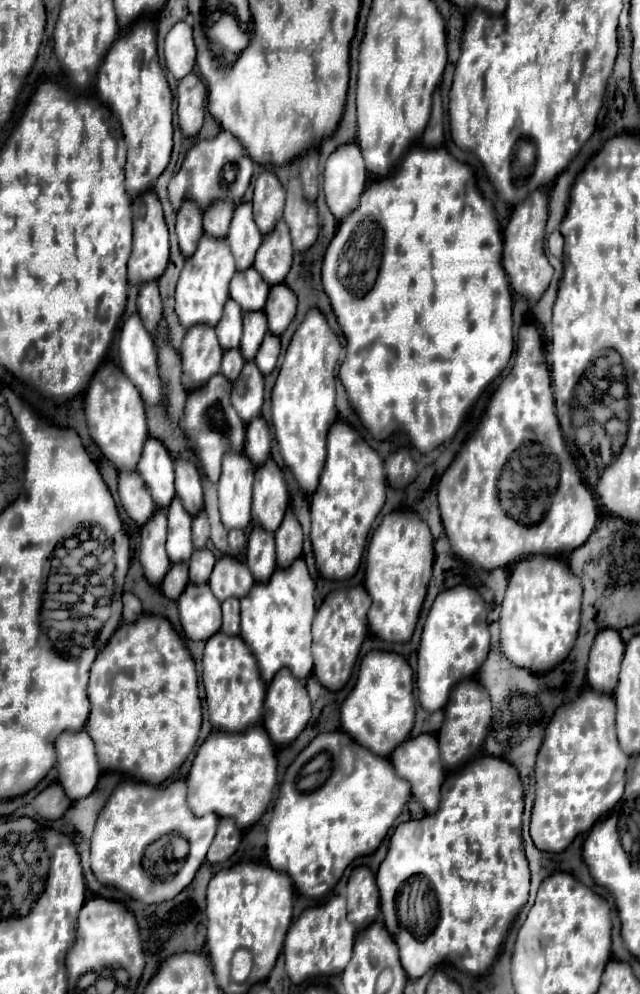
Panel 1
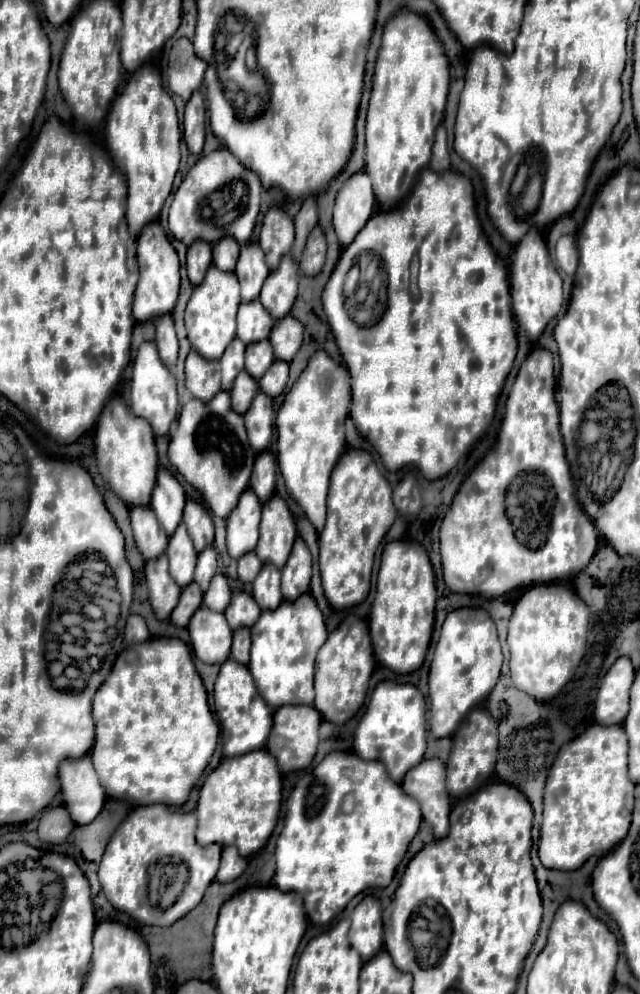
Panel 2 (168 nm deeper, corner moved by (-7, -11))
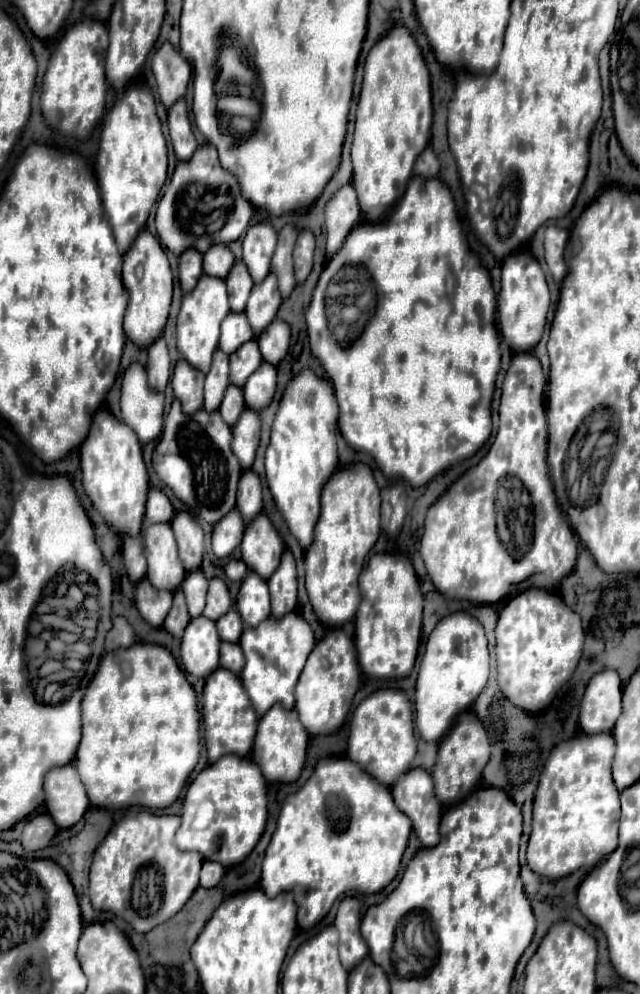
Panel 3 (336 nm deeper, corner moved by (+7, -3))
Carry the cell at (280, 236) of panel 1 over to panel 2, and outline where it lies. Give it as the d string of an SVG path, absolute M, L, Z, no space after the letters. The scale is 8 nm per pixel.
M285 254L275 270L269 272L259 300L271 312L273 318L283 318L289 314L295 296L297 296L297 282L299 282L299 266L293 260L293 254Z

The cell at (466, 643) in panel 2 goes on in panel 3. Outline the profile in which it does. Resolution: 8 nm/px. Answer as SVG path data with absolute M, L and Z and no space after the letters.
M467 612L439 620L429 636L415 686L415 726L425 742L439 742L451 722L473 706L489 678L489 648L483 626Z

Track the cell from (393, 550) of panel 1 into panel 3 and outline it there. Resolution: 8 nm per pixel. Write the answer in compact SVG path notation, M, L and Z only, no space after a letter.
M375 554L359 576L359 590L361 606L355 620L355 646L363 674L375 680L409 676L419 650L423 610L423 596L411 560L405 556Z

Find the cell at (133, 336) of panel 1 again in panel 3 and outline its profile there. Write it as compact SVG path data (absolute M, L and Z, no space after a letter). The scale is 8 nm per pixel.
M131 364L123 376L121 416L143 446L163 432L163 394L153 396L145 388L145 368L141 364Z

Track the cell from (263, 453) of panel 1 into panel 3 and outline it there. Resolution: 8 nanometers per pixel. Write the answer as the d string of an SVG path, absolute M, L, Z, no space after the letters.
M243 472L243 476L241 476L241 484L237 490L237 510L239 510L245 526L251 524L263 512L261 480L255 472Z

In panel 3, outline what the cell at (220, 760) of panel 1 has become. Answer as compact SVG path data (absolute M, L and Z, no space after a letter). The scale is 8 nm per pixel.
M223 756L217 764L207 766L187 788L183 800L181 826L175 834L175 844L183 852L199 852L205 860L221 862L225 868L241 864L257 846L267 822L267 784L253 760L239 756Z

